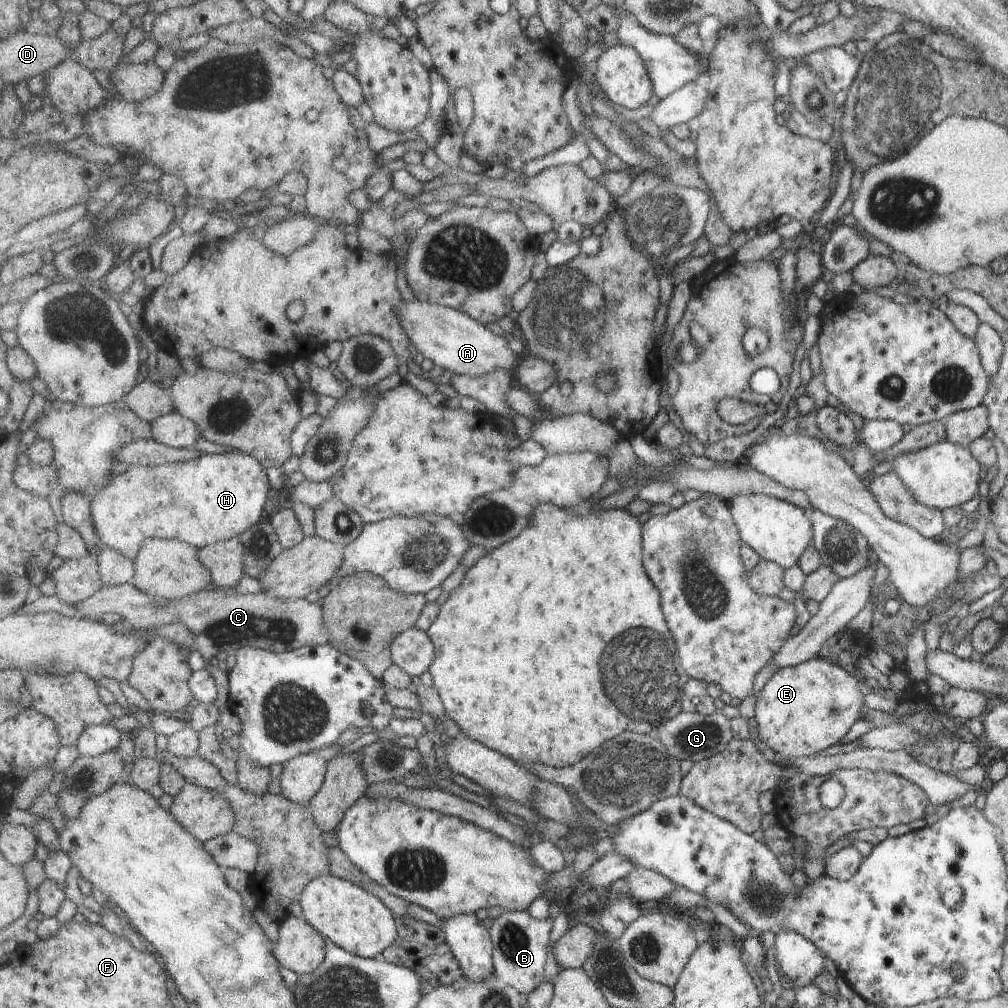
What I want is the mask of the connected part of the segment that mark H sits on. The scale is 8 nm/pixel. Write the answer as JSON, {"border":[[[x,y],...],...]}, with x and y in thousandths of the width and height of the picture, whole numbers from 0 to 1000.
{"border":[[[238,446],[231,450],[206,449],[197,456],[176,461],[161,461],[157,464],[131,462],[114,474],[113,478],[108,479],[98,491],[93,492],[92,511],[103,541],[118,546],[129,555],[135,555],[145,535],[155,532],[179,534],[188,538],[190,542],[204,544],[214,538],[238,533],[252,521],[265,515],[264,500],[270,486],[268,471],[269,467],[258,456]]]}

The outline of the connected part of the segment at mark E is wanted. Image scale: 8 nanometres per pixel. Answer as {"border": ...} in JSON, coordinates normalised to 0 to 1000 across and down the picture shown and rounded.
{"border":[[[804,654],[787,662],[775,663],[759,679],[749,702],[749,713],[755,736],[761,742],[776,748],[781,754],[792,751],[808,751],[820,742],[831,738],[847,716],[854,712],[857,689],[851,684],[852,676],[835,661],[824,658],[824,654]]]}

